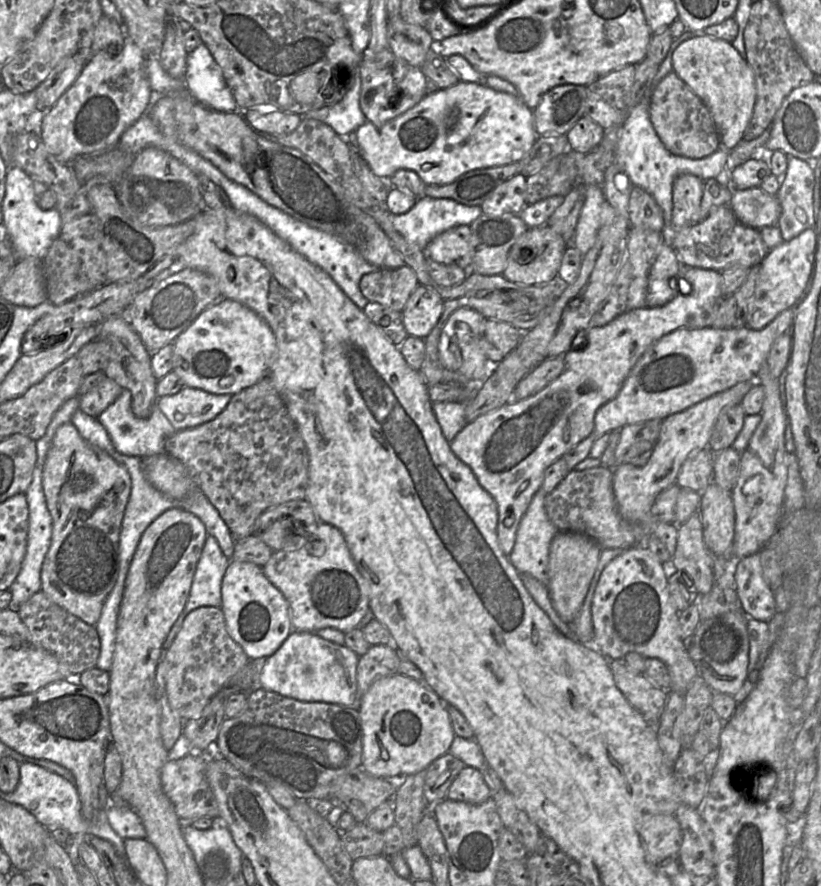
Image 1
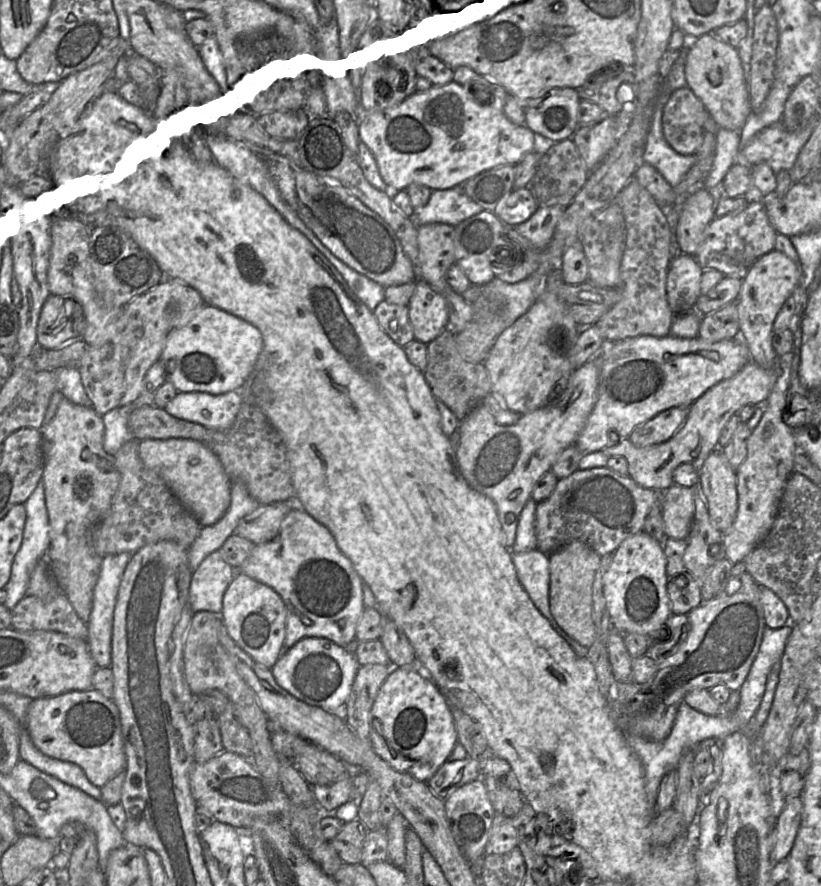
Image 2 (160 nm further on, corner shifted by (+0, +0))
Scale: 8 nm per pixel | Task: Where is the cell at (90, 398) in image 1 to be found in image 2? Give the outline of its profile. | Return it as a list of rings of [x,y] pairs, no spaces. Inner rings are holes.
[[[164,278],[123,306],[119,316],[108,324],[100,347],[86,346],[79,362],[84,390],[99,415],[135,402],[143,394],[143,380],[150,366],[159,360],[168,334],[185,325],[204,305],[192,286]]]

